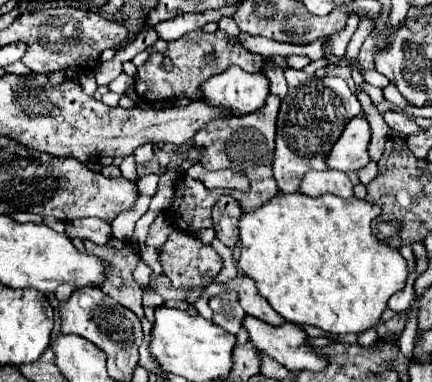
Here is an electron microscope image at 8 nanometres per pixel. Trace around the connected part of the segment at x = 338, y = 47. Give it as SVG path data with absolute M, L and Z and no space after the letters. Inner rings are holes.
M352 16L352 18L348 20L348 28L344 28L340 34L328 38L328 46L330 46L330 52L332 52L334 56L338 56L338 58L344 56L346 46L348 46L348 42L350 42L350 38L352 38L352 34L354 34L356 28L358 28L358 22L356 22L356 18Z

